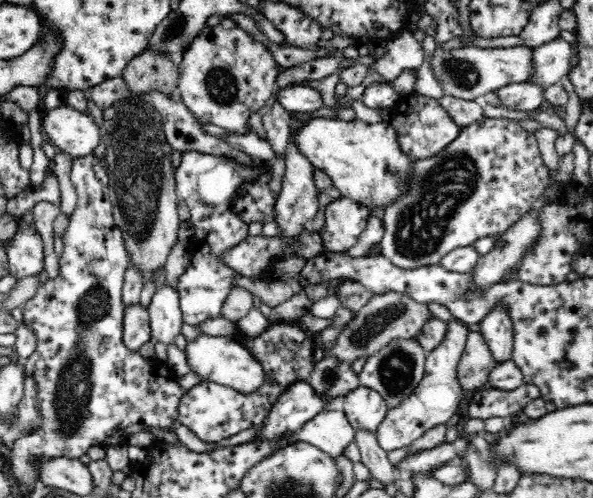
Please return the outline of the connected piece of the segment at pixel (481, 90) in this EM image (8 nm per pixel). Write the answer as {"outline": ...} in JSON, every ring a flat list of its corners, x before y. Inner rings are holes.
{"outline":[[436,44,431,64,434,77,436,80,438,79,437,81,444,89,446,96,462,98,467,101,483,100,493,91,497,92,500,88,510,84,529,82,533,76,533,50,524,45,513,48,477,48,470,45,456,50,444,50,441,45]]}

